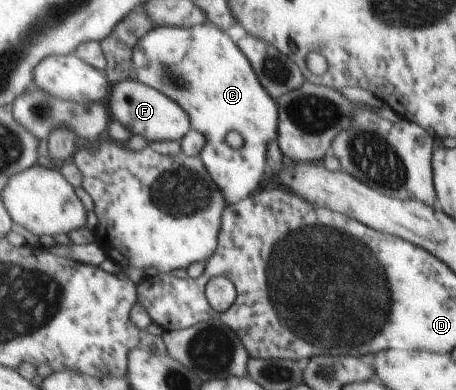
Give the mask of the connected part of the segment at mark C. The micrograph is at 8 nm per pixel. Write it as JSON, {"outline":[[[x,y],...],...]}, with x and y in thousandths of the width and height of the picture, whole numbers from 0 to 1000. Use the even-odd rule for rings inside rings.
{"outline":[[[452,51],[423,69],[338,69],[292,118],[287,174],[287,197],[366,244],[410,287],[417,328],[443,344],[452,359],[436,405],[463,446],[471,482],[482,482],[498,526],[548,503],[579,451],[583,374],[605,359],[612,344],[612,272],[583,241],[520,115],[480,69]],[[509,336],[531,354],[529,374],[518,382],[500,374],[491,359],[496,344]]]}

